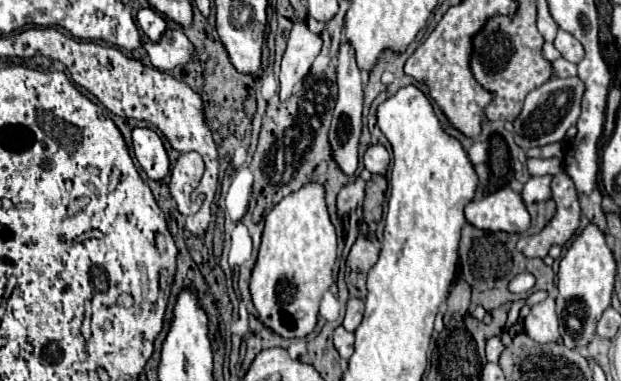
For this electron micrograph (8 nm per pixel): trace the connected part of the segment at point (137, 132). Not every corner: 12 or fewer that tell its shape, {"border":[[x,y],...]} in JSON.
{"border":[[148,127],[132,129],[134,155],[150,179],[168,173],[162,139]]}

